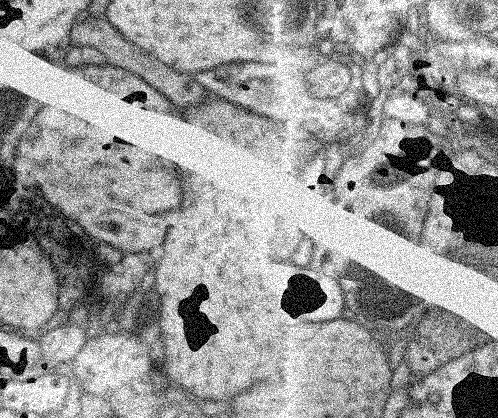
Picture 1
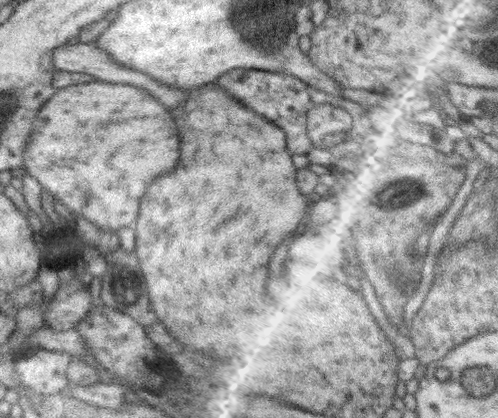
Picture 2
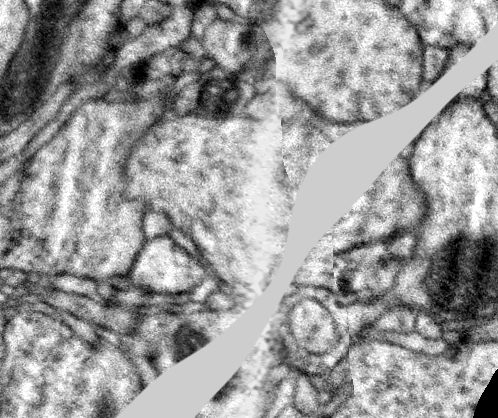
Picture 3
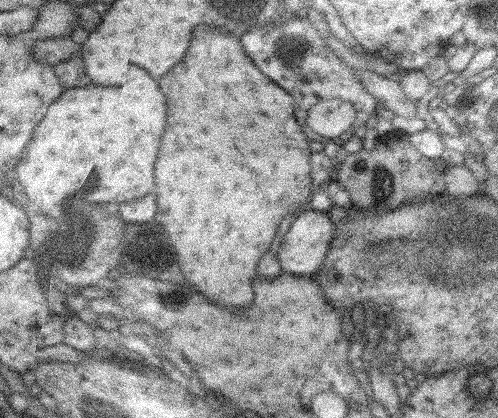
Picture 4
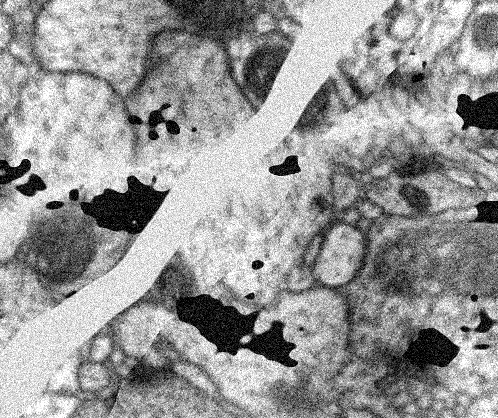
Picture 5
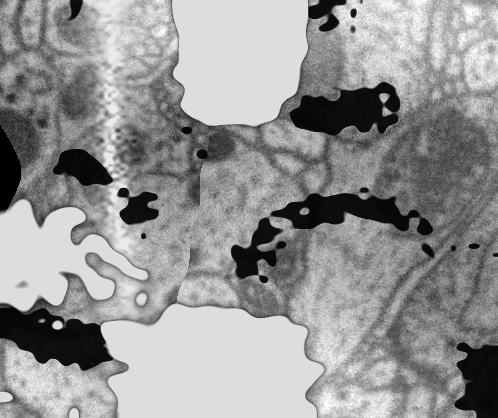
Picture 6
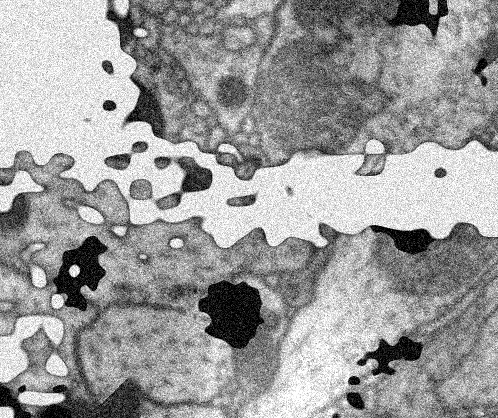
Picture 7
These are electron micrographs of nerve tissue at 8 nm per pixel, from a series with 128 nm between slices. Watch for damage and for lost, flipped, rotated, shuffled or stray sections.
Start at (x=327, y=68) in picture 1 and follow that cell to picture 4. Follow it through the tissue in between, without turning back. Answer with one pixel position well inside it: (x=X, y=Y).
(x=330, y=120)

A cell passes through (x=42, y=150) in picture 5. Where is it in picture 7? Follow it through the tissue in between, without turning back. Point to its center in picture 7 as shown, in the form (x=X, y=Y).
(x=176, y=341)

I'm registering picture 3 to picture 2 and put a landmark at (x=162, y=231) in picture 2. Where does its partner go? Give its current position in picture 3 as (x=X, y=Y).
(x=244, y=142)

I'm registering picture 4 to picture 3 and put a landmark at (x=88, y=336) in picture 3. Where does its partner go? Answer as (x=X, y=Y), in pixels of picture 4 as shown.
(x=412, y=293)

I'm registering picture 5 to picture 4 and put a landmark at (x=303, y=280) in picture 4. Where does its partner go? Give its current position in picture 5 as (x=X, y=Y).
(x=346, y=295)

